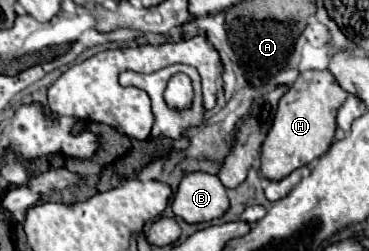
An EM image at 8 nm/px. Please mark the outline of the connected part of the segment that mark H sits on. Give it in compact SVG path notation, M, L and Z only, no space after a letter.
M305 71L281 97L275 121L261 145L261 175L271 181L285 179L291 171L315 161L331 147L335 137L337 109L349 95L335 83L329 71Z

